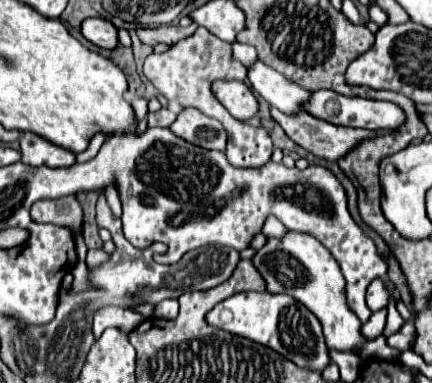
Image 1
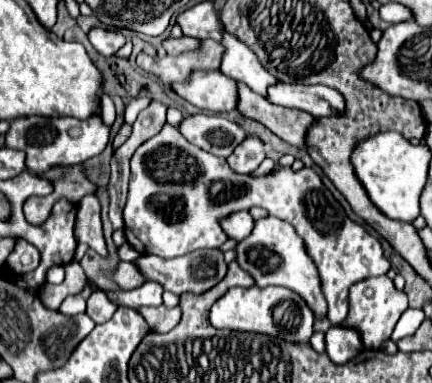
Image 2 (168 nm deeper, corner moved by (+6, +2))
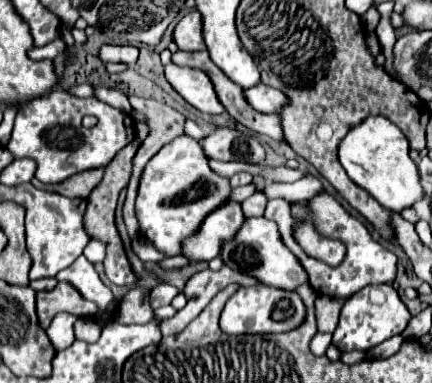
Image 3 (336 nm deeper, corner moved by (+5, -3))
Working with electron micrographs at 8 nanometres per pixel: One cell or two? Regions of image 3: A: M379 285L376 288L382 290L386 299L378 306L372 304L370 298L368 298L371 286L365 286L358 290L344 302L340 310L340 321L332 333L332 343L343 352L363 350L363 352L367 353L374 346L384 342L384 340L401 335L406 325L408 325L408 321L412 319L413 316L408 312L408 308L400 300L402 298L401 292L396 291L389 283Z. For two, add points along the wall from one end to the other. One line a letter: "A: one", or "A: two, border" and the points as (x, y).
A: one

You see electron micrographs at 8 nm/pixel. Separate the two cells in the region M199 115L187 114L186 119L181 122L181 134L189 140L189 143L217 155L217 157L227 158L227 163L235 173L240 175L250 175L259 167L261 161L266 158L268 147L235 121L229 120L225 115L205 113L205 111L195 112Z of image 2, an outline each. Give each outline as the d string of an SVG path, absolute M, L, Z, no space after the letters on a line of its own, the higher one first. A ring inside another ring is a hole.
M205 111L195 113L199 115L187 114L178 129L189 143L217 157L229 158L234 149L251 136L225 115Z
M250 136L243 141L242 145L238 145L227 163L235 173L240 175L250 175L259 167L261 161L266 158L268 147L258 139L257 136Z

